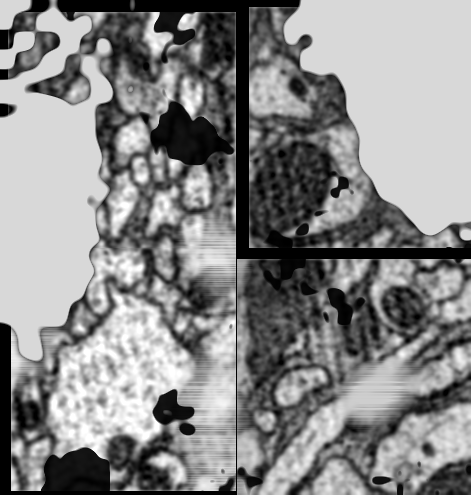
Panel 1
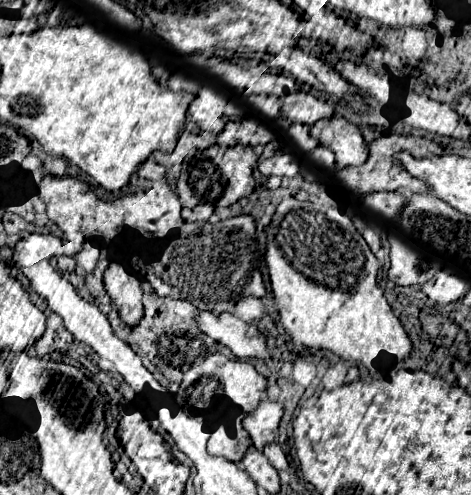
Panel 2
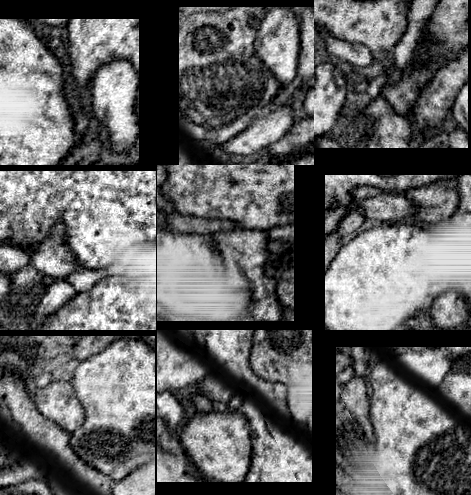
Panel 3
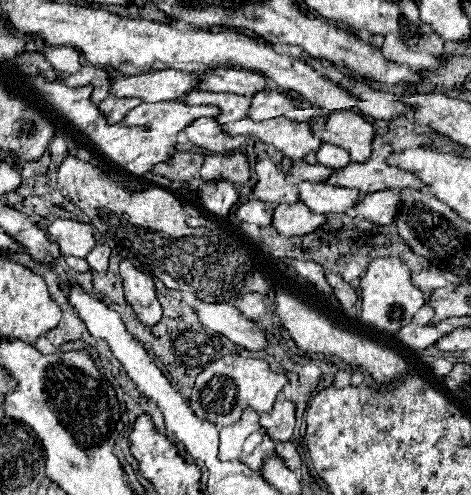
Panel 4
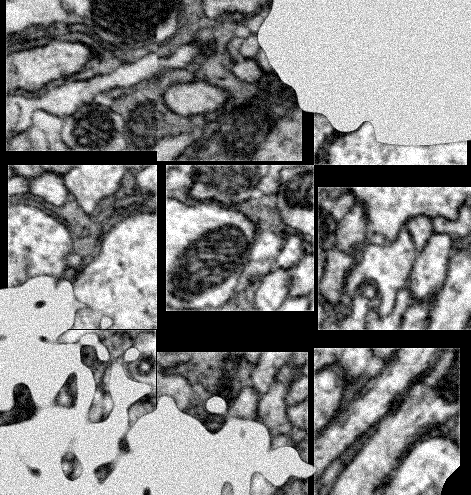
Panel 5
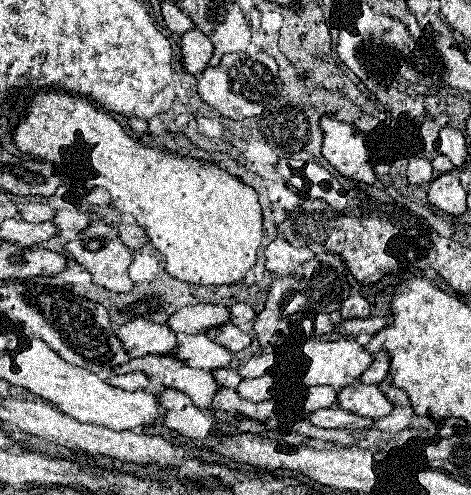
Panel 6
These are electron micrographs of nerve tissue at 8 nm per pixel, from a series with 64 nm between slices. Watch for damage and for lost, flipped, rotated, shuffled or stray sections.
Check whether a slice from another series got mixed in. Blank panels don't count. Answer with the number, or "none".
3

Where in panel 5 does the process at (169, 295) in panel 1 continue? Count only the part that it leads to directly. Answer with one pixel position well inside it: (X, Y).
(350, 232)

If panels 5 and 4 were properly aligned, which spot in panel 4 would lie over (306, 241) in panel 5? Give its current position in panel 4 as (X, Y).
(234, 198)

